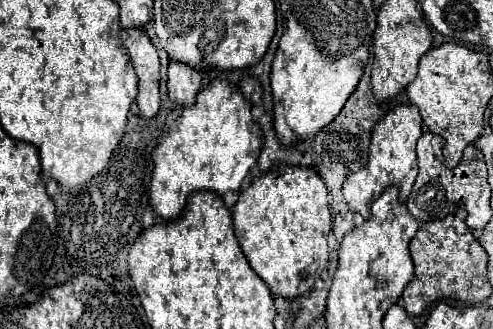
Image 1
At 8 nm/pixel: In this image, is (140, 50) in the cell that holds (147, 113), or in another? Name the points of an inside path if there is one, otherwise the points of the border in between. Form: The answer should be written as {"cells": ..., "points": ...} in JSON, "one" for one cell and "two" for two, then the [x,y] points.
{"cells":"one","points":[[148,71]]}

